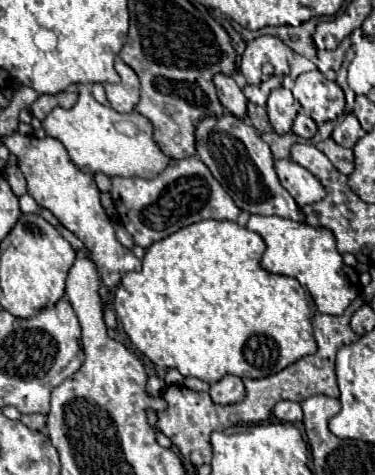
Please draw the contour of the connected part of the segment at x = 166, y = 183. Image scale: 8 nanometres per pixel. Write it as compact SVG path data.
M196 157L184 161L172 159L170 165L154 179L112 177L112 199L124 227L134 237L134 243L144 249L192 223L204 219L236 221L240 213L232 197L212 177L208 167Z

